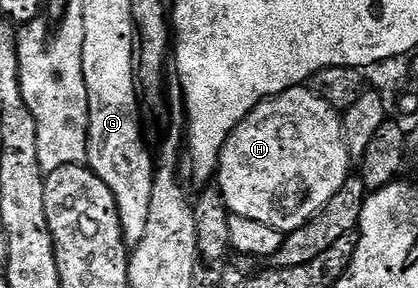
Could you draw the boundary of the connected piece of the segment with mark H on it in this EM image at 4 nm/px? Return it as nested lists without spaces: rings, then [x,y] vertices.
[[[297,87],[288,89],[285,93],[279,93],[276,97],[269,97],[258,107],[254,107],[254,111],[250,111],[250,115],[246,115],[246,119],[242,119],[242,123],[238,123],[238,127],[234,127],[234,131],[226,139],[220,152],[218,188],[231,216],[245,217],[246,219],[254,219],[258,223],[266,223],[266,227],[274,227],[287,235],[305,225],[316,213],[320,213],[326,207],[326,203],[330,203],[330,199],[334,195],[338,195],[338,191],[348,182],[350,176],[348,164],[350,164],[350,158],[344,142],[344,122],[341,114],[332,109],[330,103],[326,103],[326,99],[322,99],[312,88]]]

